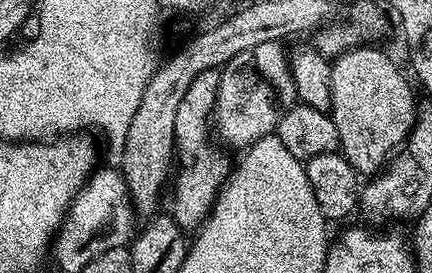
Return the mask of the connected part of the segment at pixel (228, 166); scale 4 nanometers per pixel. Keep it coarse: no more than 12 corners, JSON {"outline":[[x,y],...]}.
{"outline":[[217,68],[177,102],[173,215],[198,229],[233,160],[213,139]]}

